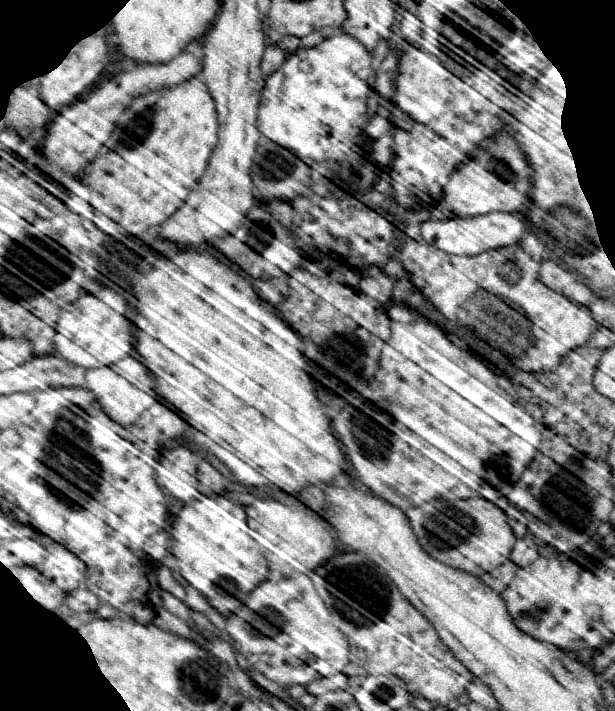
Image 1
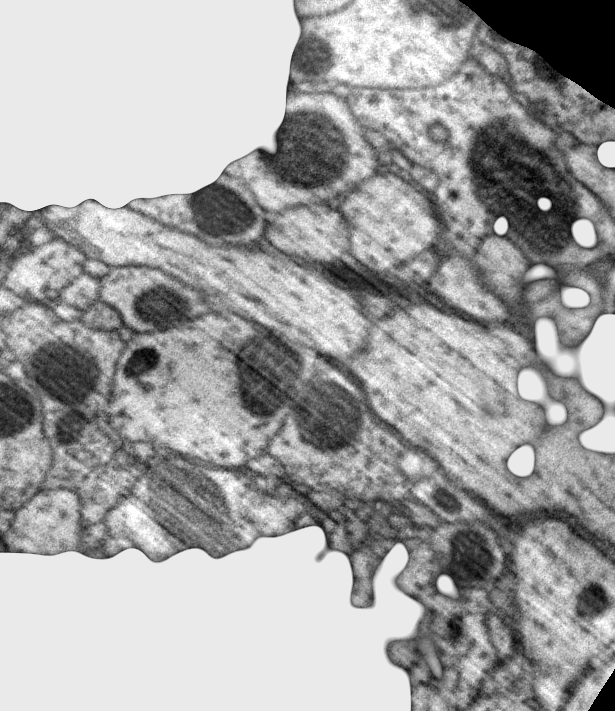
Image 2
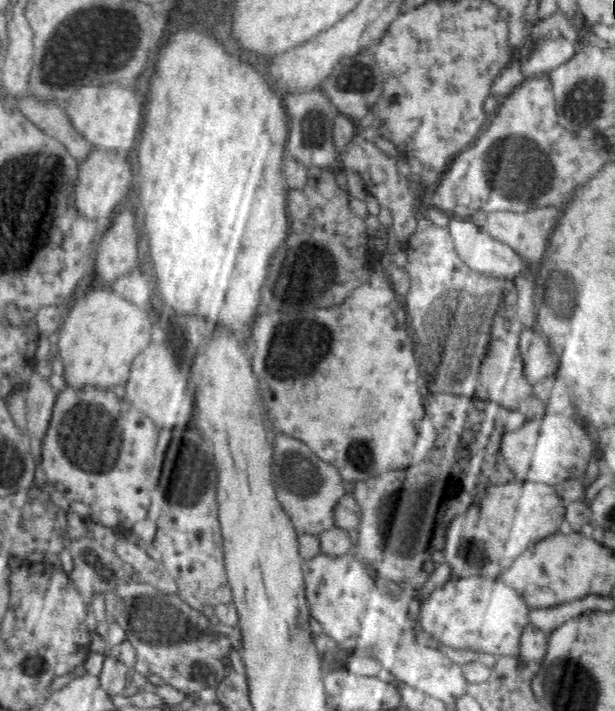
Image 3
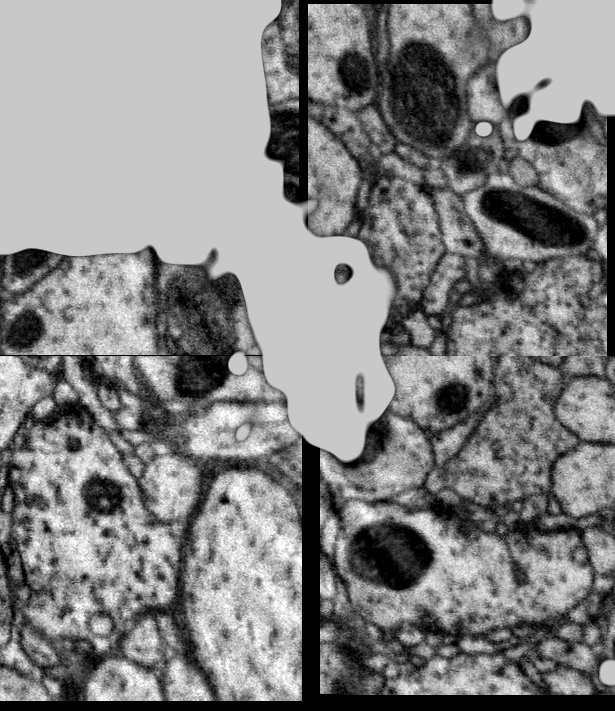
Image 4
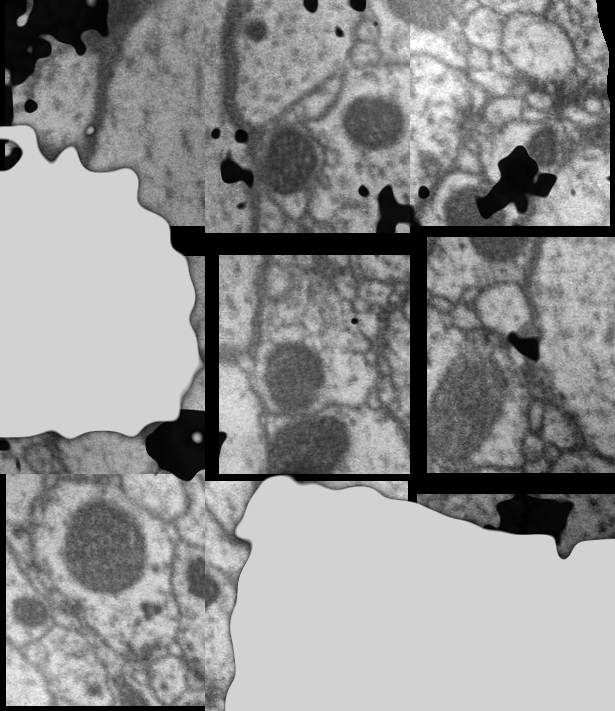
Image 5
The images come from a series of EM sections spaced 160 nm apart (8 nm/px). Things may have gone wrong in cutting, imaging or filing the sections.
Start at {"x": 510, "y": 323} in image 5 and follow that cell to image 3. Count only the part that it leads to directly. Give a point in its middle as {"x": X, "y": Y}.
{"x": 528, "y": 233}

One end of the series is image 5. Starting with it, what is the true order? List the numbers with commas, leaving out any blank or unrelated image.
5, 2, 3, 1, 4

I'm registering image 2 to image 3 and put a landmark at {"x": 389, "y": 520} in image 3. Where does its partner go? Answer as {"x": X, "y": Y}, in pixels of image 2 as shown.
{"x": 77, "y": 351}

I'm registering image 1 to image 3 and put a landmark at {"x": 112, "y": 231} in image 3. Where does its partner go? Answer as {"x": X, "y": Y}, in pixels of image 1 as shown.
{"x": 164, "y": 434}

